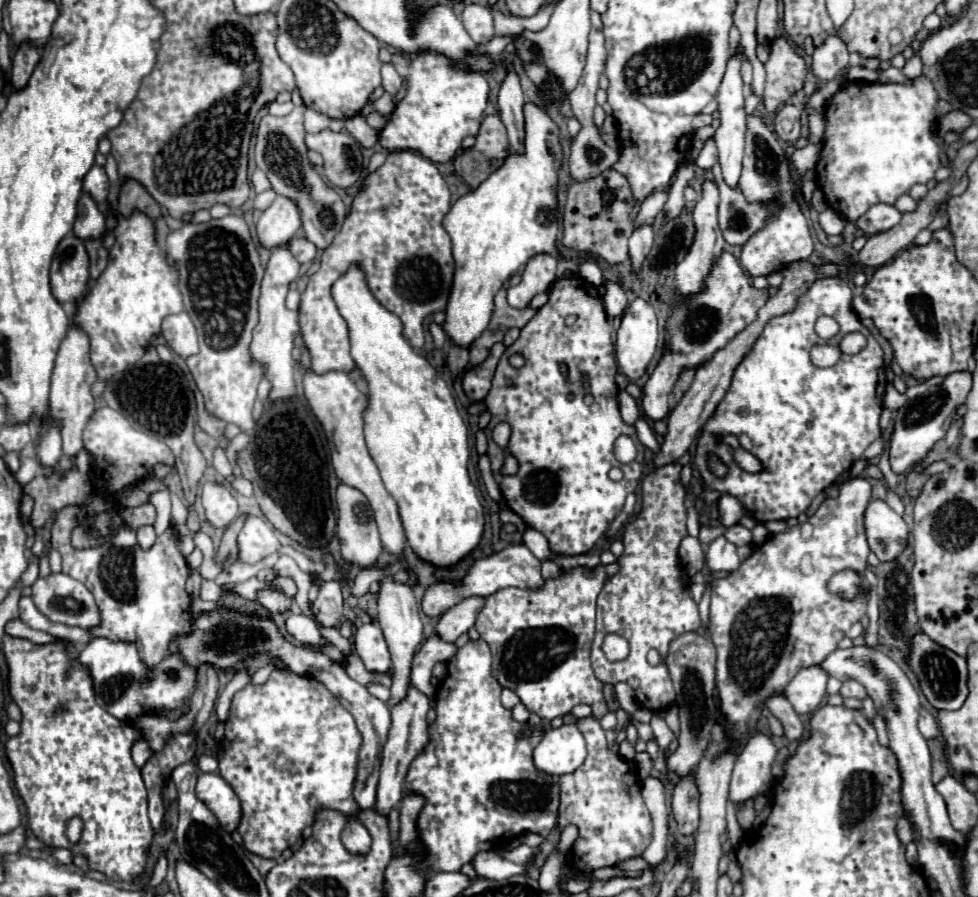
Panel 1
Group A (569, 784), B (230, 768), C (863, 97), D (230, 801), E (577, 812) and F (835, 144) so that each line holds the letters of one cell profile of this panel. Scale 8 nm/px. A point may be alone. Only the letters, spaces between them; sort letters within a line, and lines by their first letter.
A E
B
C F
D

